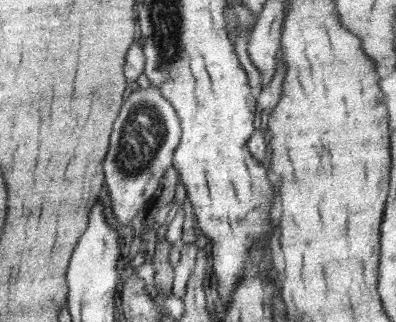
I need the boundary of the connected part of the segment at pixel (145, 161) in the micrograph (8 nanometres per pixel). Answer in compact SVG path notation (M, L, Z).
M151 85L131 92L122 103L113 126L110 147L103 161L105 184L113 214L123 226L131 226L135 216L146 216L145 204L159 188L159 181L167 168L173 166L174 152L181 138L181 125L171 103L161 96L155 85Z

